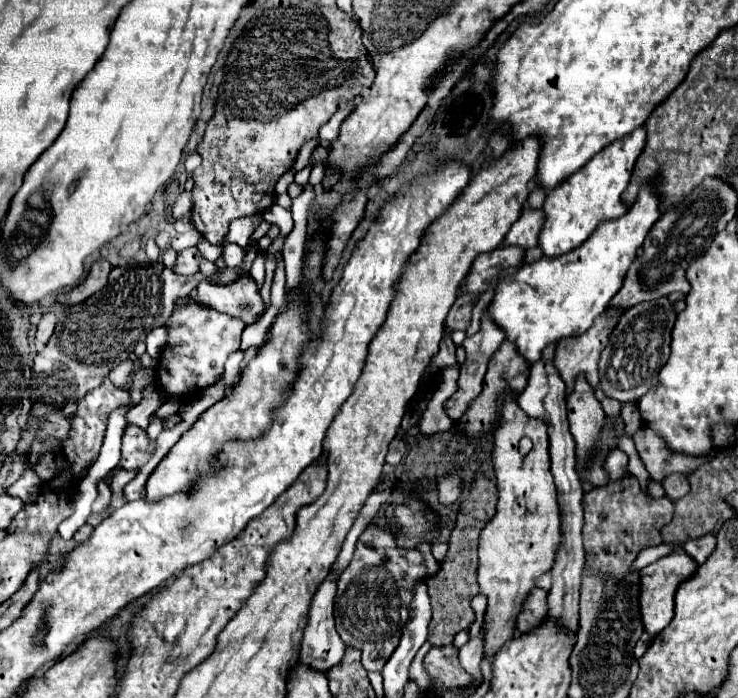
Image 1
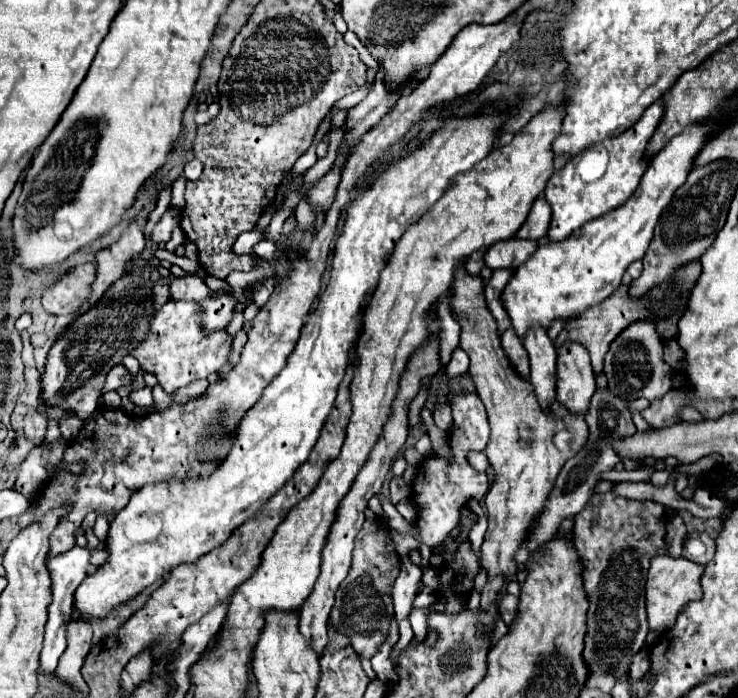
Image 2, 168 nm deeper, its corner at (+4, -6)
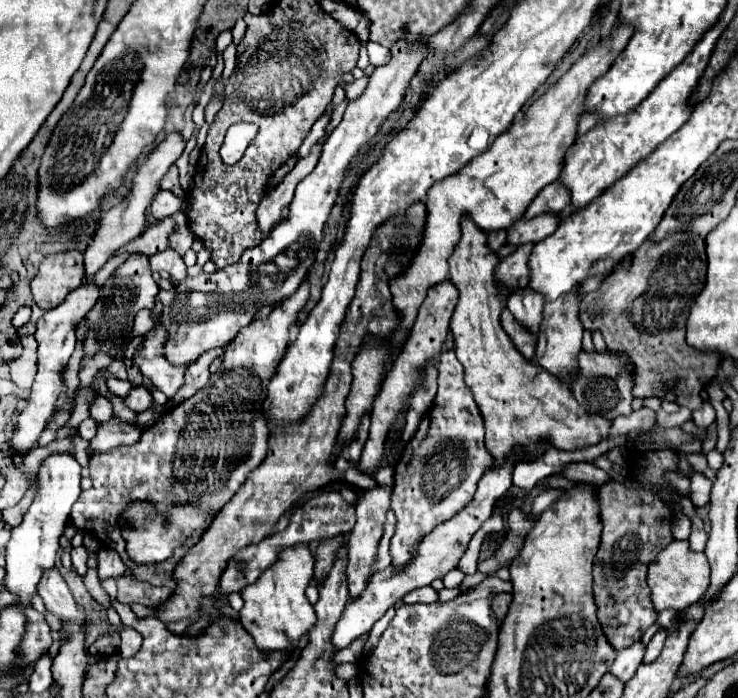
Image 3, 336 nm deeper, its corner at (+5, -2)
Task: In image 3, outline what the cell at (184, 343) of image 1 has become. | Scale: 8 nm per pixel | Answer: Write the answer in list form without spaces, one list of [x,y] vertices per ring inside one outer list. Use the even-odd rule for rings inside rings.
[[[162,325],[146,333],[142,349],[134,353],[134,363],[156,389],[160,389],[166,397],[172,397],[178,391],[178,387],[184,383],[186,367],[174,367],[166,363],[166,359],[162,359],[164,341],[166,341],[166,331],[162,329]]]

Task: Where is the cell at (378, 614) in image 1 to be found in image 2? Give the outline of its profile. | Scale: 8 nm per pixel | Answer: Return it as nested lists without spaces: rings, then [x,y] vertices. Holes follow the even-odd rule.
[[[365,523],[355,539],[353,565],[335,593],[335,605],[329,617],[333,627],[349,637],[359,659],[371,659],[389,637],[389,619],[393,617],[391,589],[399,577],[399,569],[399,555],[385,527],[381,523]]]

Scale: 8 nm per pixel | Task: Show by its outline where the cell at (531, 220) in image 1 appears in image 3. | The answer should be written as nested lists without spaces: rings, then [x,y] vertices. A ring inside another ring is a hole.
[[[554,181],[554,183],[550,183],[546,189],[542,189],[536,195],[536,199],[526,209],[524,217],[532,219],[532,217],[542,215],[542,213],[558,213],[568,203],[570,203],[570,191],[568,191],[568,187],[562,185],[560,181]]]

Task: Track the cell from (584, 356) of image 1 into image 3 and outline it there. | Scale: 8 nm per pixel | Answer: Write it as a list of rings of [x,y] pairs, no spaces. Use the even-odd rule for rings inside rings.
[[[686,231],[674,233],[660,243],[646,239],[630,259],[628,267],[616,267],[596,291],[584,295],[580,303],[580,321],[588,331],[600,329],[610,351],[624,351],[636,363],[634,397],[646,399],[664,391],[668,401],[676,401],[678,405],[694,411],[702,405],[700,391],[718,375],[718,363],[722,359],[720,353],[702,353],[686,343],[688,311],[706,281],[706,241],[700,235]]]

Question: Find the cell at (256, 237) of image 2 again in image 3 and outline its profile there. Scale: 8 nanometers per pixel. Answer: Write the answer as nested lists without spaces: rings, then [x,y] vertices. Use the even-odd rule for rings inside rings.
[[[320,137],[312,149],[310,149],[310,155],[300,159],[296,163],[296,167],[284,177],[284,181],[276,187],[276,189],[270,189],[264,199],[260,201],[258,209],[256,209],[256,215],[258,215],[258,225],[260,225],[260,231],[270,231],[278,221],[280,221],[280,211],[284,205],[288,205],[292,201],[292,195],[294,195],[294,189],[296,185],[316,167],[318,159],[320,159],[320,147],[324,143],[326,137]]]

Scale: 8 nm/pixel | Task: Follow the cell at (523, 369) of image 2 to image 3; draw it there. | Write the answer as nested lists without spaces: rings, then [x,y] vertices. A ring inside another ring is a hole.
[[[508,309],[502,311],[502,327],[504,327],[504,331],[510,335],[510,339],[512,339],[514,345],[518,347],[518,351],[520,351],[526,359],[534,359],[536,335],[530,333],[524,325],[520,325]]]

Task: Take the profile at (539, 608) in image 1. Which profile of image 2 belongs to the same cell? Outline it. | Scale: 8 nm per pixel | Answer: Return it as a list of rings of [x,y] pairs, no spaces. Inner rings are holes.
[[[505,595],[503,601],[501,601],[499,611],[501,611],[503,621],[505,621],[507,625],[511,625],[511,623],[515,621],[515,617],[517,617],[517,609],[519,609],[519,597],[515,597],[515,595]]]

